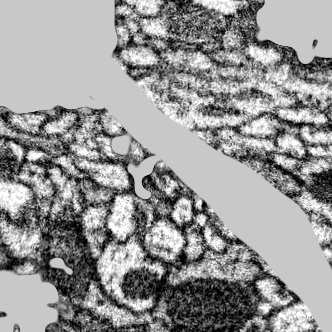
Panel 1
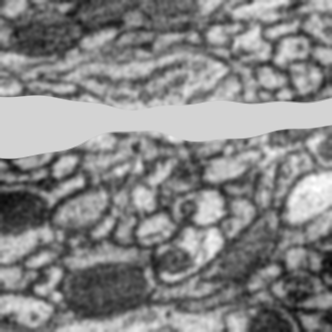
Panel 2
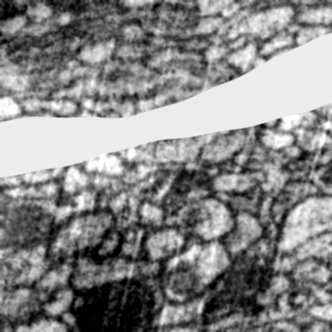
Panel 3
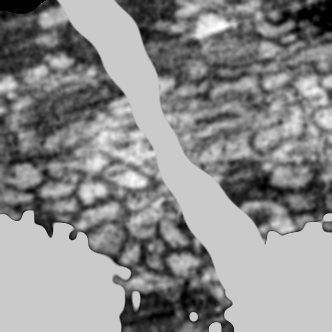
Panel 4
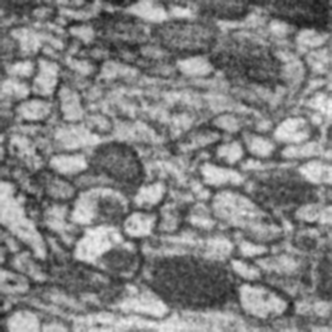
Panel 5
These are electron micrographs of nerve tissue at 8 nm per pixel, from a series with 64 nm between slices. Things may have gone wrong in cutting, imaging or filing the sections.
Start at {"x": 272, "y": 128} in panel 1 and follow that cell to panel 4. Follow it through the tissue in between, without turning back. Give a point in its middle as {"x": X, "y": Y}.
{"x": 117, "y": 175}

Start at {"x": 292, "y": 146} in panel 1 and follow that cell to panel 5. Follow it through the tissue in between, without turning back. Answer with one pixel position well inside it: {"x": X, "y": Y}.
{"x": 230, "y": 153}

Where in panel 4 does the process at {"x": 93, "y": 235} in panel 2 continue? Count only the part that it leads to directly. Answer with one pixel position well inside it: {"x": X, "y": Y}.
{"x": 133, "y": 253}

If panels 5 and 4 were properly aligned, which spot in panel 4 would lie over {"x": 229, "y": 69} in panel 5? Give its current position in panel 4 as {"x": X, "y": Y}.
{"x": 97, "y": 109}

